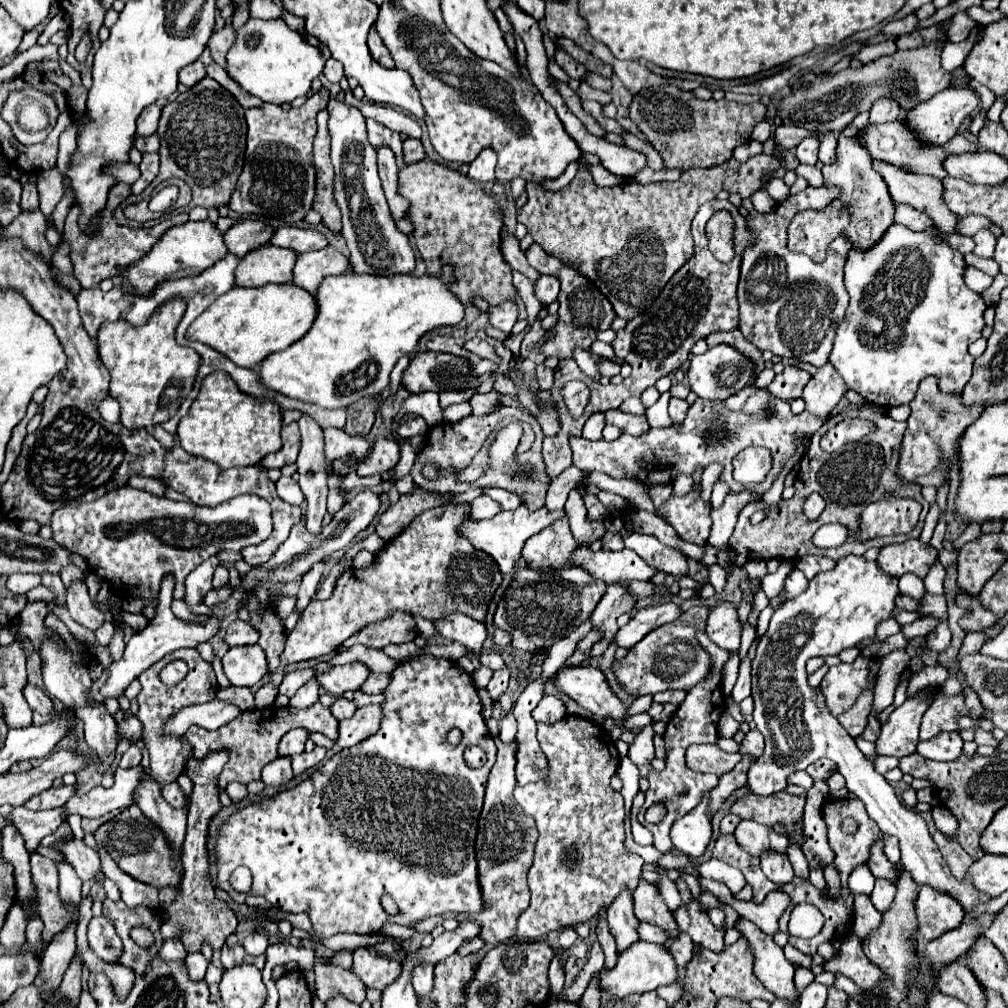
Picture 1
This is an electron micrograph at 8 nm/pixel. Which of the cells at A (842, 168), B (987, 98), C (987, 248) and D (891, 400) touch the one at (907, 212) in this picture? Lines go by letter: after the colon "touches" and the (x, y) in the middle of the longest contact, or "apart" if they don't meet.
A: touches (893, 212)
B: apart
C: apart
D: touches (912, 229)

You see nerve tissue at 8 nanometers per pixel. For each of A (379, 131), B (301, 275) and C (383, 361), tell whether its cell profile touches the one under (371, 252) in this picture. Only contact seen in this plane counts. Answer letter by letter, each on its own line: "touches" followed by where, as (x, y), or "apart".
A: touches (367, 135)
B: touches (349, 263)
C: touches (380, 273)

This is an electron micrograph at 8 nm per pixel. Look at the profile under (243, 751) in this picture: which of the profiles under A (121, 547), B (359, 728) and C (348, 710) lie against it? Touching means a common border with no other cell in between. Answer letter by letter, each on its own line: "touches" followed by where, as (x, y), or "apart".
A: apart
B: touches (337, 731)
C: touches (334, 715)

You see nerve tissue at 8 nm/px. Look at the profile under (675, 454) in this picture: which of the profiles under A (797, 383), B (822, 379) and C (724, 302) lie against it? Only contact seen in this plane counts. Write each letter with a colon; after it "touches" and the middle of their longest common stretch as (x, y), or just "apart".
A: touches (776, 396)
B: touches (815, 415)
C: touches (571, 447)

